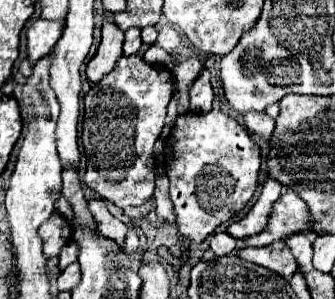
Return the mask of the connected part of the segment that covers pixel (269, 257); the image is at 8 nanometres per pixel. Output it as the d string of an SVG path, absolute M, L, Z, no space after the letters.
M275 242L273 246L263 246L263 248L241 248L239 258L253 262L257 266L269 268L281 274L287 282L297 270L297 264L293 262L293 256L289 254L289 248L285 246L285 242Z

